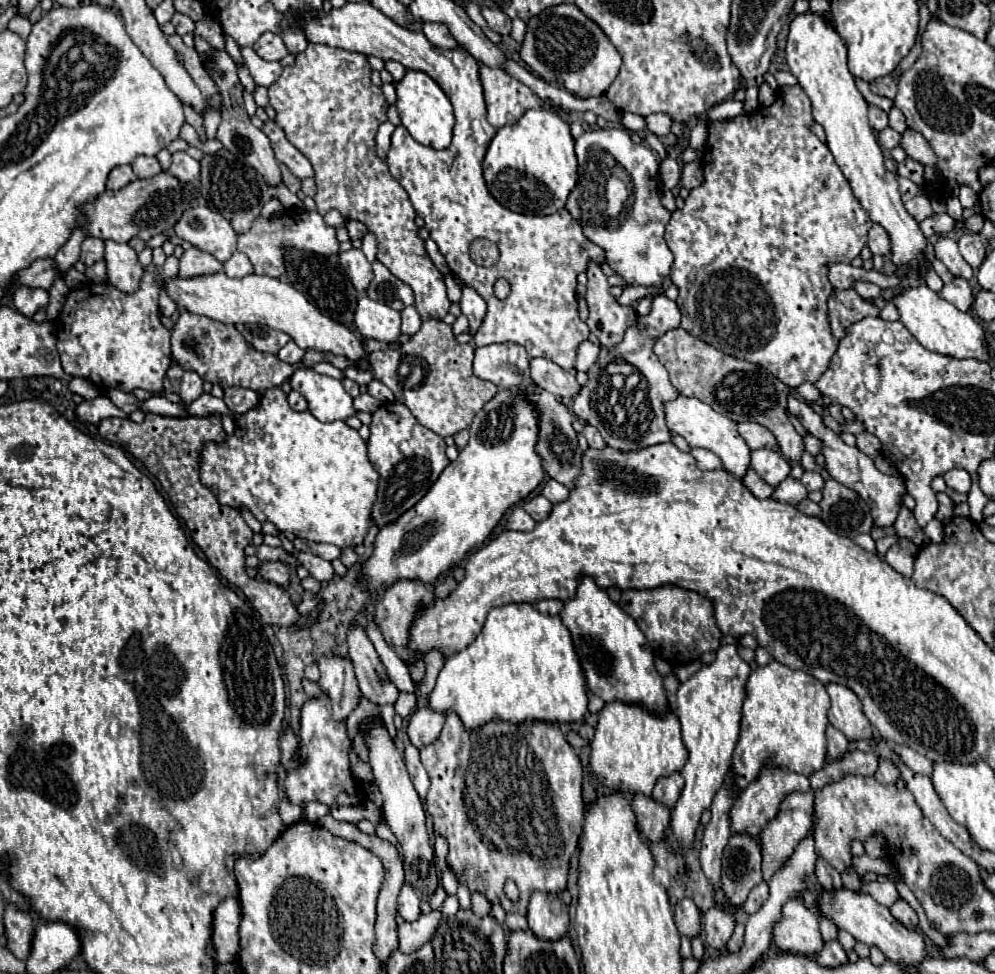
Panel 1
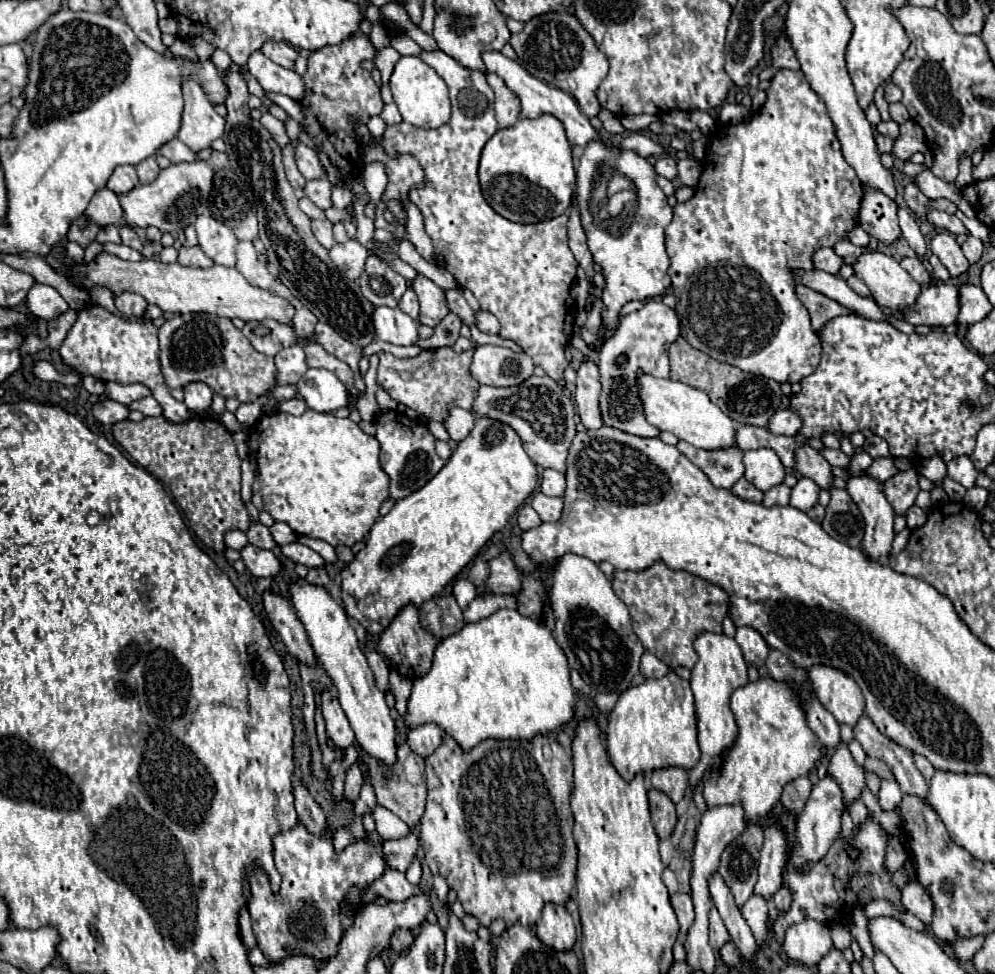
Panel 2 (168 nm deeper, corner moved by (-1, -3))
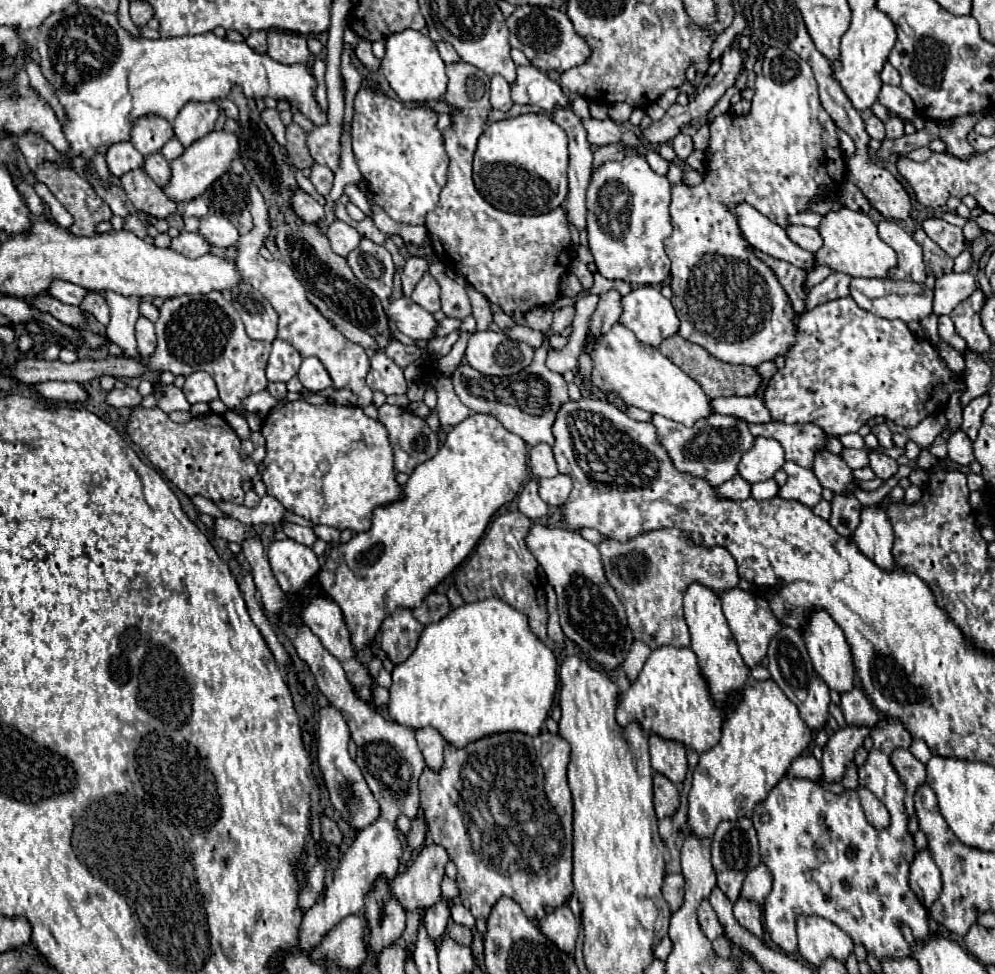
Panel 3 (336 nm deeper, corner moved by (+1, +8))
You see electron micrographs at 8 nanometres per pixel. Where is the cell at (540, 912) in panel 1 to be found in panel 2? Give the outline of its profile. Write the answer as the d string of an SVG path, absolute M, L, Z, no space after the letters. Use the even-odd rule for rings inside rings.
M545 904L537 922L537 936L555 950L571 950L577 938L571 914L561 904Z

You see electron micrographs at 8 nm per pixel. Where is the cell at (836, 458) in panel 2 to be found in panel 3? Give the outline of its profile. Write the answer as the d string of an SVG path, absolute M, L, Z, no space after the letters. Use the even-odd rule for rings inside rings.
M843 449L841 459L851 467L851 469L861 469L869 465L869 455L865 449Z

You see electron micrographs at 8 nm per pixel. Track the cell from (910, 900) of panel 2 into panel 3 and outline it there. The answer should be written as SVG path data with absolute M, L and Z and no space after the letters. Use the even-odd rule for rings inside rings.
M927 849L917 853L911 865L909 881L911 881L911 889L917 893L917 897L921 897L925 907L931 907L941 893L941 871Z

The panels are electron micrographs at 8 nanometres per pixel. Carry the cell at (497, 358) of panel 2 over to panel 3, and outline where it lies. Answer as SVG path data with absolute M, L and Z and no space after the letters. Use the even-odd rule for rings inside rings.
M477 331L469 337L465 361L483 375L507 377L519 373L533 361L533 349L505 333Z

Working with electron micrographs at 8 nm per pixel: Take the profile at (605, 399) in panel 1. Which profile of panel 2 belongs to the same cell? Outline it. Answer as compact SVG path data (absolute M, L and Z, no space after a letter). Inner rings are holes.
M657 298L647 300L641 310L621 318L615 334L599 350L597 366L601 372L601 386L603 386L599 406L601 406L601 416L605 426L611 426L641 438L659 436L659 428L649 424L645 418L643 402L639 398L637 376L639 372L643 372L655 378L669 378L667 348L677 338L679 338L679 318L669 306L665 306Z

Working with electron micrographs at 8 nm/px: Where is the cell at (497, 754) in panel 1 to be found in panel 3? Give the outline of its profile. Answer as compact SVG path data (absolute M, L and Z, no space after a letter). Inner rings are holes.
M545 729L534 740L525 733L497 733L481 741L473 741L463 749L447 745L441 773L431 769L423 771L419 779L419 791L423 815L429 821L431 839L433 843L445 847L451 861L457 865L459 895L475 919L487 919L493 901L497 901L501 895L513 897L531 921L543 919L547 913L569 901L573 893L573 801L567 785L569 751L569 743L563 737L551 735Z

